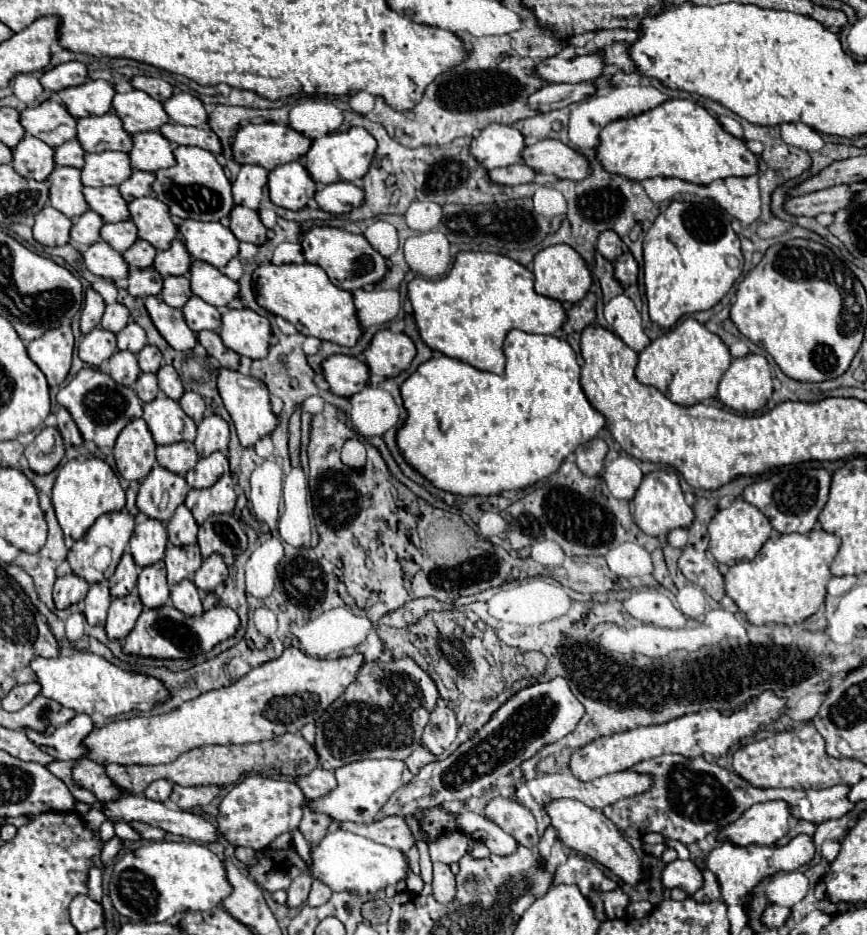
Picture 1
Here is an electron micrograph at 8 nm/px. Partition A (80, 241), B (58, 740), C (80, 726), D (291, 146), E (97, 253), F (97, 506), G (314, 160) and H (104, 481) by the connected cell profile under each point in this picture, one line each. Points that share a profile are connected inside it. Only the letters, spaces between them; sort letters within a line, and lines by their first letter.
A
B C
D
E
F H
G

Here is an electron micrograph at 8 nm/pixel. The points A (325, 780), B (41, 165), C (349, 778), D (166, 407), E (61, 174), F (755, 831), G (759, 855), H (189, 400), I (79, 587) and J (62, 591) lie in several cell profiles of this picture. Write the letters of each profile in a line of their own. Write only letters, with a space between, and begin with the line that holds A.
A
B
C
D
E
F
G
H
I J

